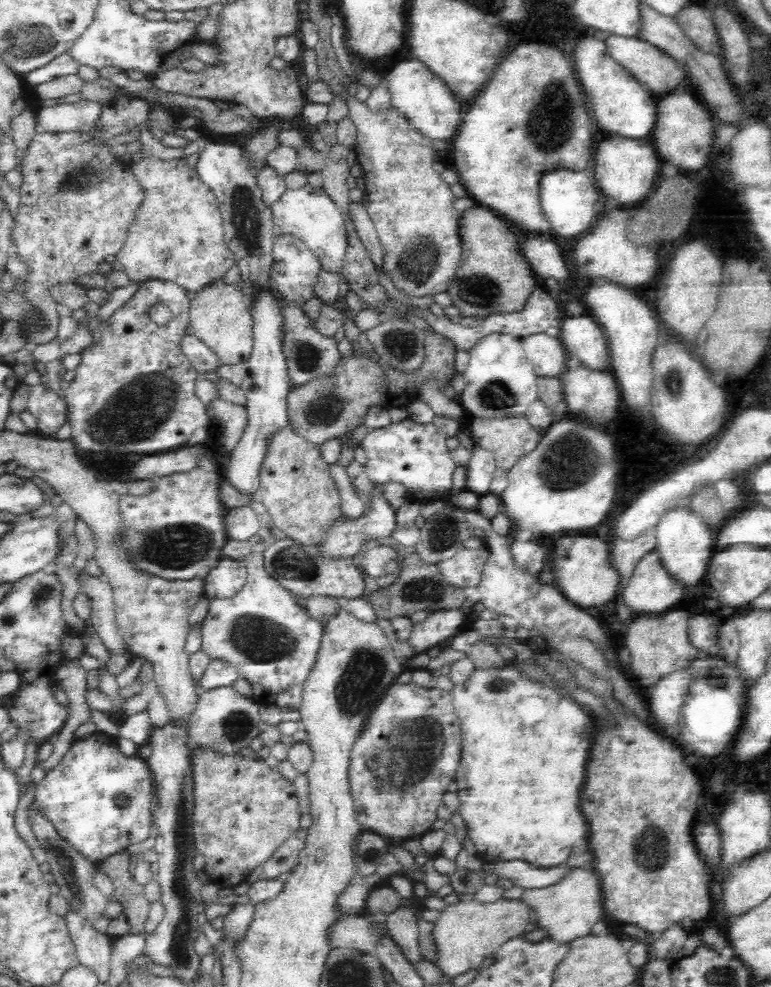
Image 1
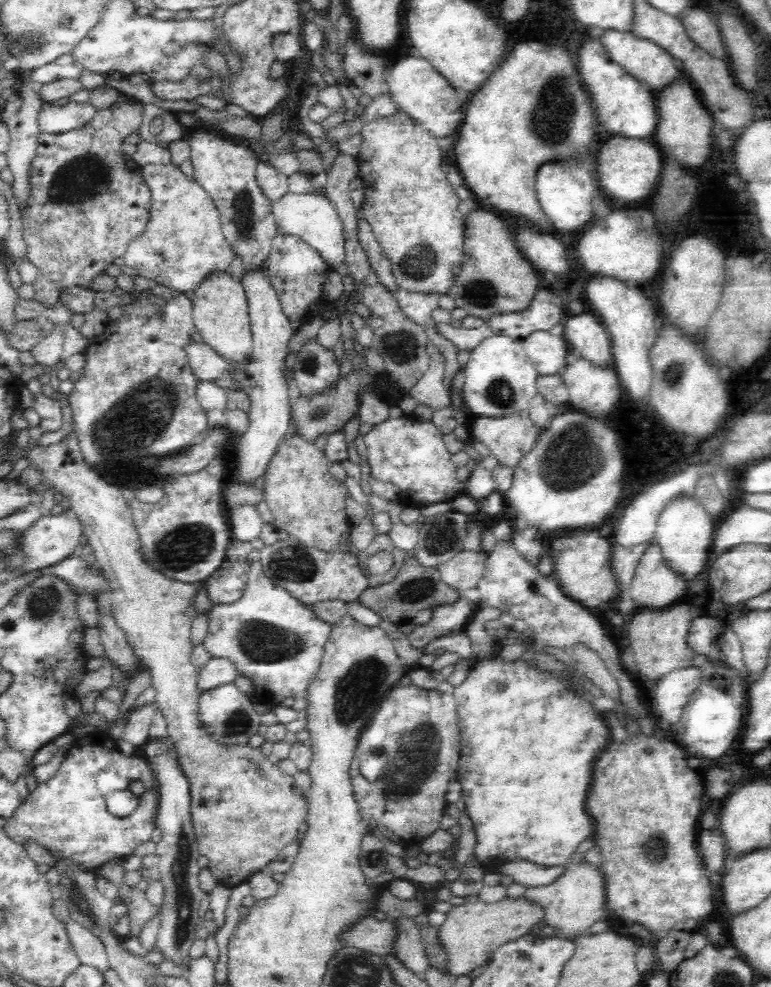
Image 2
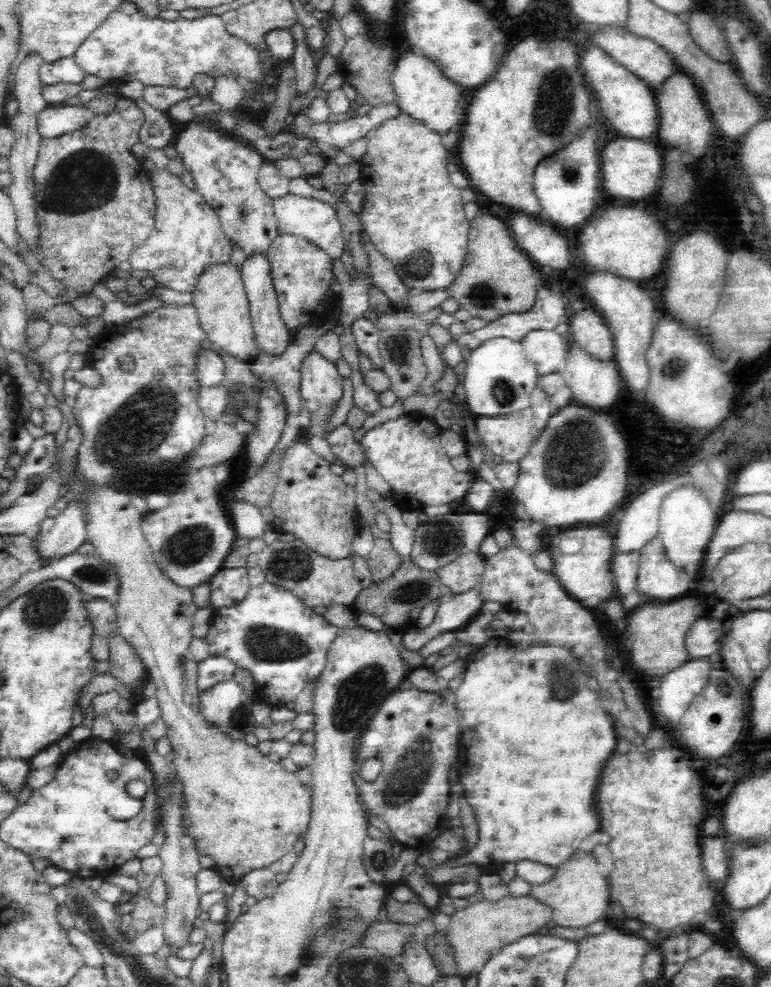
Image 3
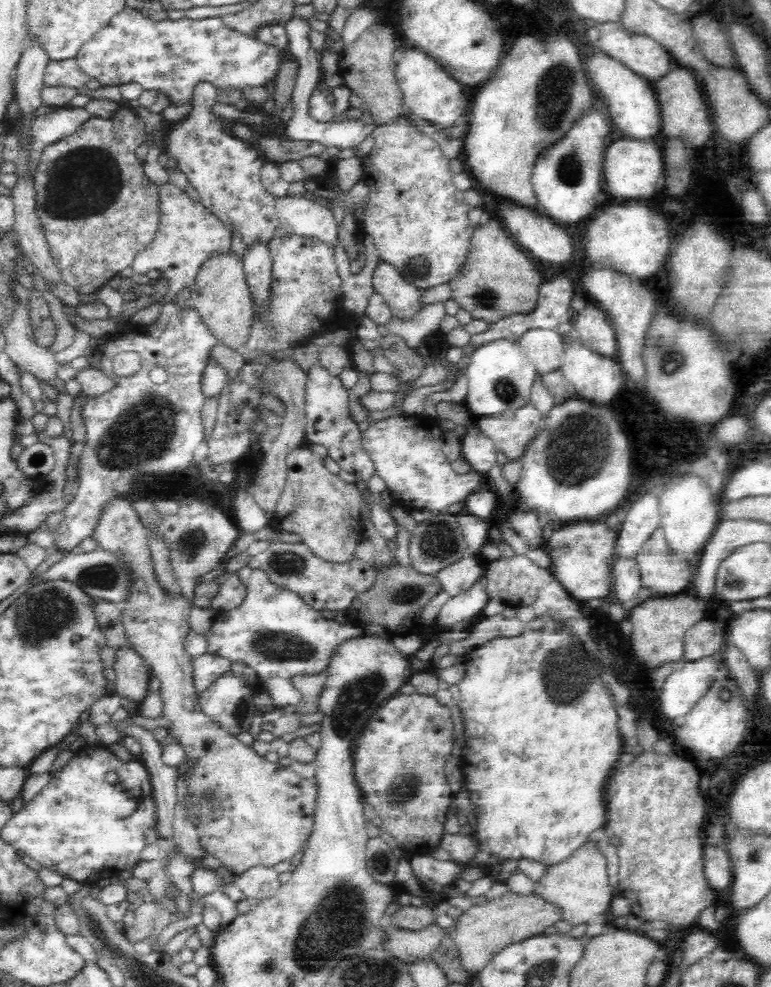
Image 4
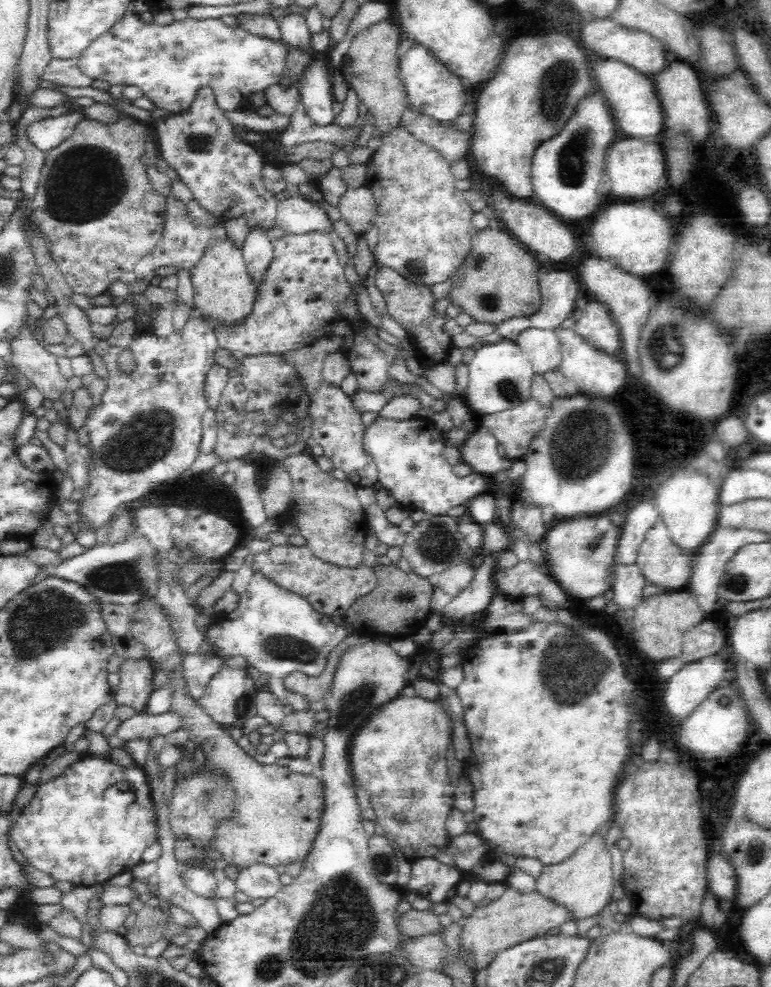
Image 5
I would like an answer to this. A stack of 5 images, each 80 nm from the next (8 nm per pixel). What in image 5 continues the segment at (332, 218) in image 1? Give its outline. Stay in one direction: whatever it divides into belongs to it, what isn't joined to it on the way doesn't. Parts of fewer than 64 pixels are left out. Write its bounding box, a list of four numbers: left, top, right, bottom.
[277,195,332,235]

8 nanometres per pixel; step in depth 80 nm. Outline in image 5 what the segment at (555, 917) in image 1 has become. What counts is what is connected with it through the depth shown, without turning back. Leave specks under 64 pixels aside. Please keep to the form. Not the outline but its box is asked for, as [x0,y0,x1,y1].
[535,829,613,921]

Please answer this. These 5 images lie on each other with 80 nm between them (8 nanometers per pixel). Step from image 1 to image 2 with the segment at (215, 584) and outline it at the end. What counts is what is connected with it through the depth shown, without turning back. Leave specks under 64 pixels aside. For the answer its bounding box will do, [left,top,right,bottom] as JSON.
[203,560,250,604]

